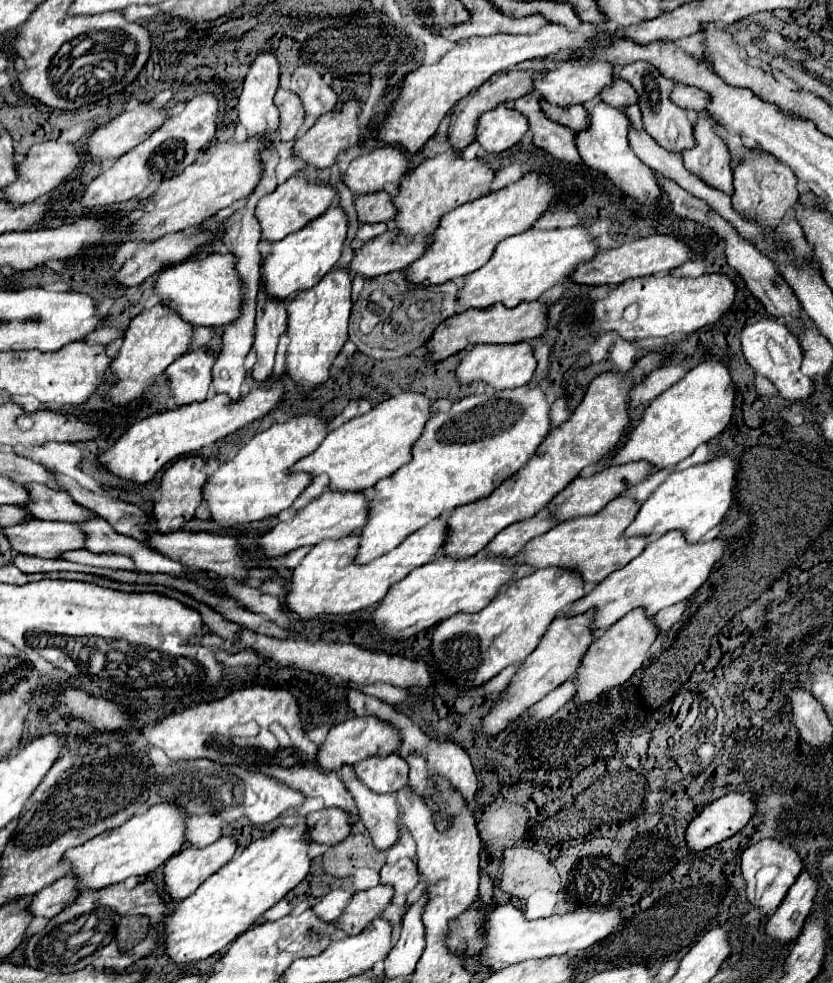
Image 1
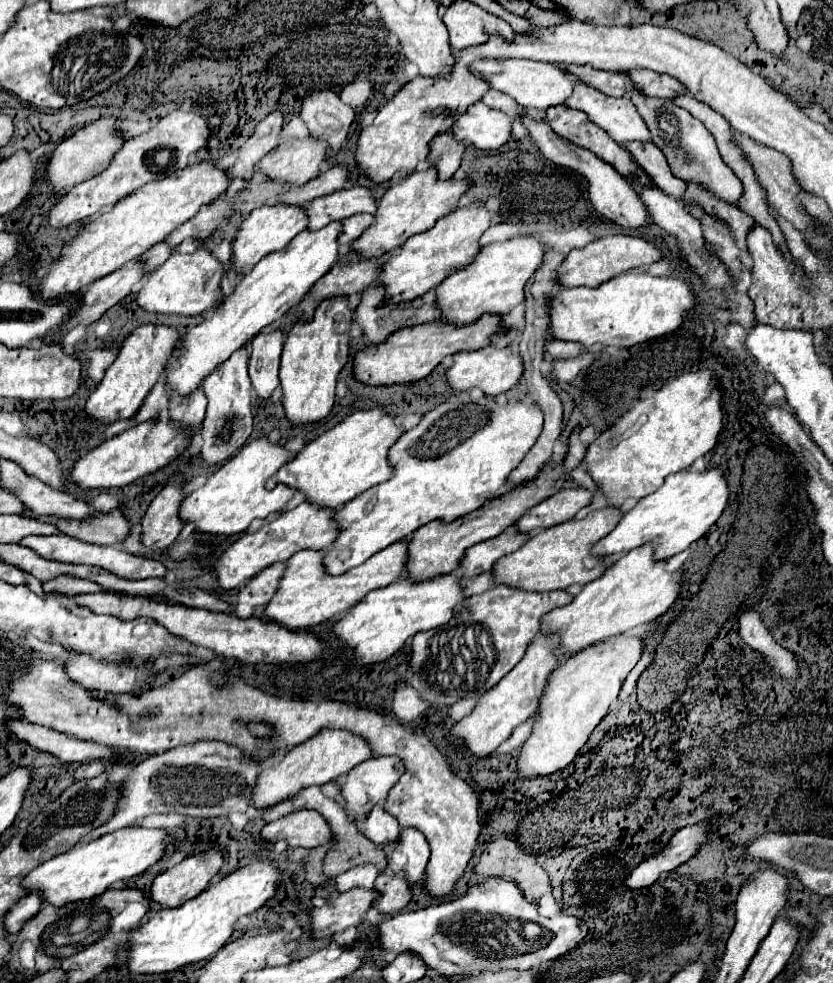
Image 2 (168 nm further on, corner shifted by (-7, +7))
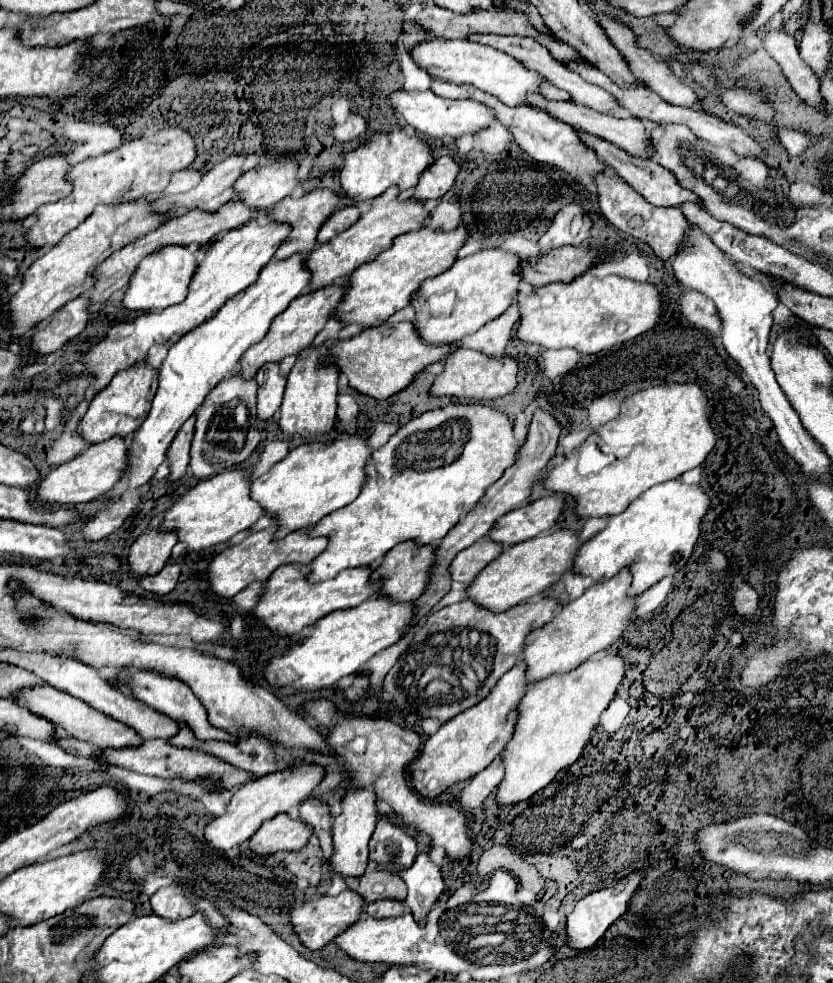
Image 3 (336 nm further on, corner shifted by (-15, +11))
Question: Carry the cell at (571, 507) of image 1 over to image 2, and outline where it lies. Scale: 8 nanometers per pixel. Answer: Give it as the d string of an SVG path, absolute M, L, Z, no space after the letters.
M598 487L594 489L562 489L556 495L548 497L546 501L538 503L536 507L532 507L530 511L526 511L520 521L516 523L516 527L522 533L530 533L534 529L546 529L558 523L564 523L568 519L572 519L582 507L590 505L594 495L598 493Z

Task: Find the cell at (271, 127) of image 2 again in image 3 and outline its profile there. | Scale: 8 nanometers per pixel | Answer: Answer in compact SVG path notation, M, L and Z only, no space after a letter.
M234 155L226 161L214 165L202 181L180 195L160 195L154 201L154 213L158 215L170 215L180 209L202 209L202 211L216 211L220 205L230 201L232 185L242 175L242 165L246 161L246 155Z

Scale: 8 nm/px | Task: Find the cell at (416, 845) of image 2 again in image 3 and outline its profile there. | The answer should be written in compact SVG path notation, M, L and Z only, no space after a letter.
M418 853L414 865L402 873L402 879L408 887L406 905L410 913L424 925L426 915L430 913L432 905L438 901L440 893L444 891L444 881L438 867L432 863L430 855Z

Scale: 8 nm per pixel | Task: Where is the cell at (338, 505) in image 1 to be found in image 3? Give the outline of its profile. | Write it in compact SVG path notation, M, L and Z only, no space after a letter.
M272 525L264 531L256 531L252 535L248 535L242 543L224 549L220 555L216 555L212 559L212 563L208 565L208 581L210 587L208 591L214 593L220 599L232 599L238 591L246 589L250 583L254 581L266 581L272 571L280 565L308 565L316 555L322 553L322 549L328 545L326 537L308 537L308 531L292 531L288 537L274 541L272 539Z

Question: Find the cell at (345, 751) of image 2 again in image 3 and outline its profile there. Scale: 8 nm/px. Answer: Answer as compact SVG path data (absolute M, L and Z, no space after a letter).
M304 765L300 769L288 769L288 771L278 771L266 777L260 777L248 785L242 785L230 799L226 813L216 817L206 829L204 829L204 839L212 851L230 851L244 843L252 833L268 819L276 817L278 813L286 813L288 809L300 805L304 797L312 793L312 789L320 783L322 779L322 769L318 765Z

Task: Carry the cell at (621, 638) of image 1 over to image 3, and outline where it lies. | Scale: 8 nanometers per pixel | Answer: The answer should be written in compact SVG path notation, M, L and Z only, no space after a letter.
M608 653L604 657L584 661L570 673L552 675L528 687L518 705L512 739L500 755L506 773L496 791L498 805L516 805L530 799L536 791L546 787L560 769L572 765L580 757L602 711L614 699L622 677L622 655Z

